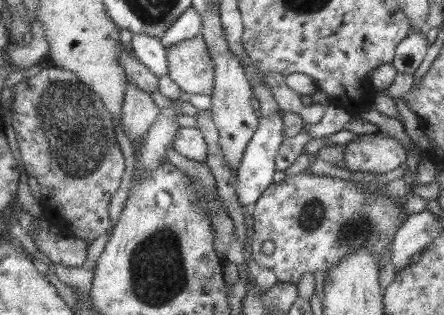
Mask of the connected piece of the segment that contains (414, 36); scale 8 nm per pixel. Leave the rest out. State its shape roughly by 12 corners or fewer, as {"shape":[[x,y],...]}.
{"shape":[[426,29],[407,35],[390,62],[413,74],[426,54]]}

